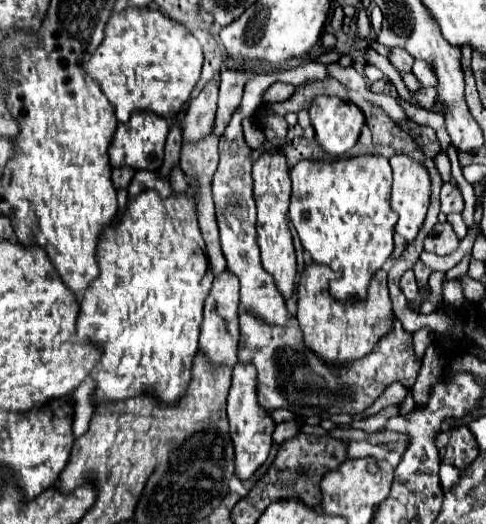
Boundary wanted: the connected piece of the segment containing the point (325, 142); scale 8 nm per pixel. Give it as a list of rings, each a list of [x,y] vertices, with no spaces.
[[[319,96],[309,108],[319,144],[333,156],[351,150],[365,124],[363,112],[339,96]]]

